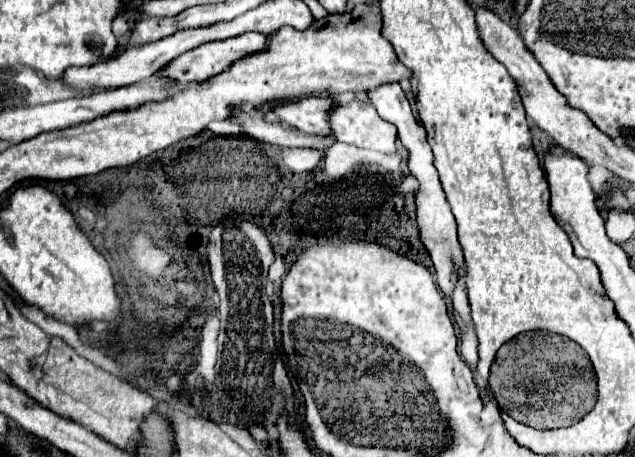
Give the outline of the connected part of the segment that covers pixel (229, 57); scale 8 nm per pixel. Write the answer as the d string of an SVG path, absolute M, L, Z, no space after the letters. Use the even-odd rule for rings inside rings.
M243 34L237 38L229 38L225 42L207 42L201 44L177 58L173 58L165 68L163 68L163 76L173 80L177 86L185 86L191 82L203 82L215 74L221 74L221 70L229 68L231 62L235 62L237 58L245 56L245 54L253 54L253 50L259 50L261 46L265 46L265 38L263 34Z

